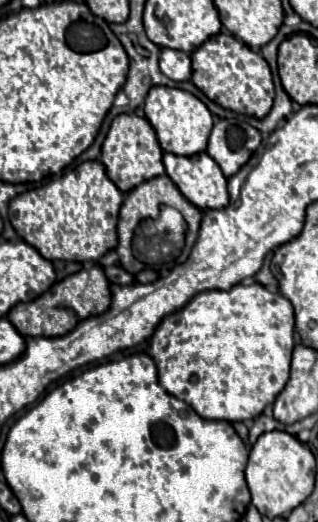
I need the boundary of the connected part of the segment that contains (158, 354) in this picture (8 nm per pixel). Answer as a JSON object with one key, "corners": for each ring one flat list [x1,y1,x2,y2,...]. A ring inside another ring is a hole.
{"corners":[[252,283,252,285,234,285,230,291,202,291,198,293,186,307,182,307,180,311,164,317,164,321,158,325,158,329,154,331,152,339,150,339,150,357,154,359,156,367,158,367,158,381,160,385,174,397,186,401,202,419,210,419,210,421,228,421,228,423,236,423,236,421,246,421,246,419,254,419,258,417,266,405,274,403,274,399,278,397,278,393,284,389,288,375,290,375,290,357,292,357,292,349,294,349,294,309,292,303,282,297,280,293,272,293,266,287,262,287,260,283]]}

